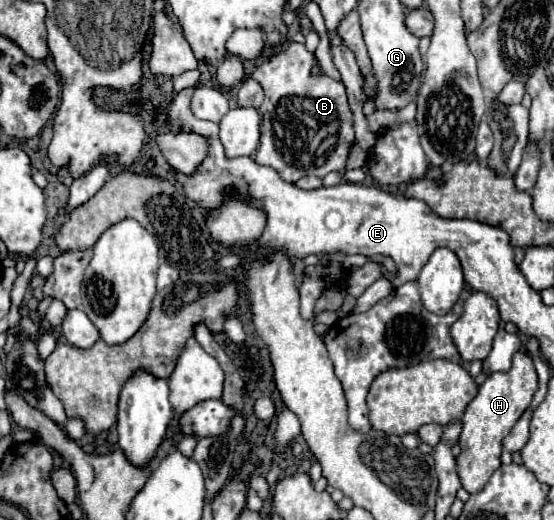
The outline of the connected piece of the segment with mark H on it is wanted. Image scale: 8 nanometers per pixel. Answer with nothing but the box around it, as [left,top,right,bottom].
[456,350,538,494]

